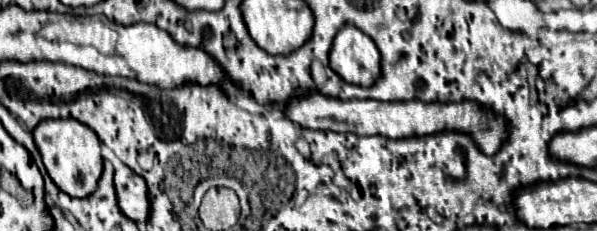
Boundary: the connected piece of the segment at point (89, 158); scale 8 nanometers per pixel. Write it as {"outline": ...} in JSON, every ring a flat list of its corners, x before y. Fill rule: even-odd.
{"outline":[[52,119,52,121,40,121,40,125,34,129,34,141,42,155,44,167,52,181,70,197,90,197,96,187,98,179,102,175,102,153,100,153,100,139,98,135,84,123,76,119],[80,175,84,175,84,181,80,181]]}

